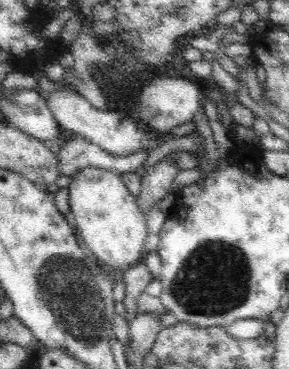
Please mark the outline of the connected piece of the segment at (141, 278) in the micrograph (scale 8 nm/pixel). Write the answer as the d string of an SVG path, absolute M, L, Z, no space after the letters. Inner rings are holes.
M144 261L137 262L131 267L128 267L118 278L125 282L125 309L127 313L125 319L128 322L132 317L135 317L135 313L138 313L137 306L135 306L135 299L143 293L143 289L155 279L151 272L145 266Z

